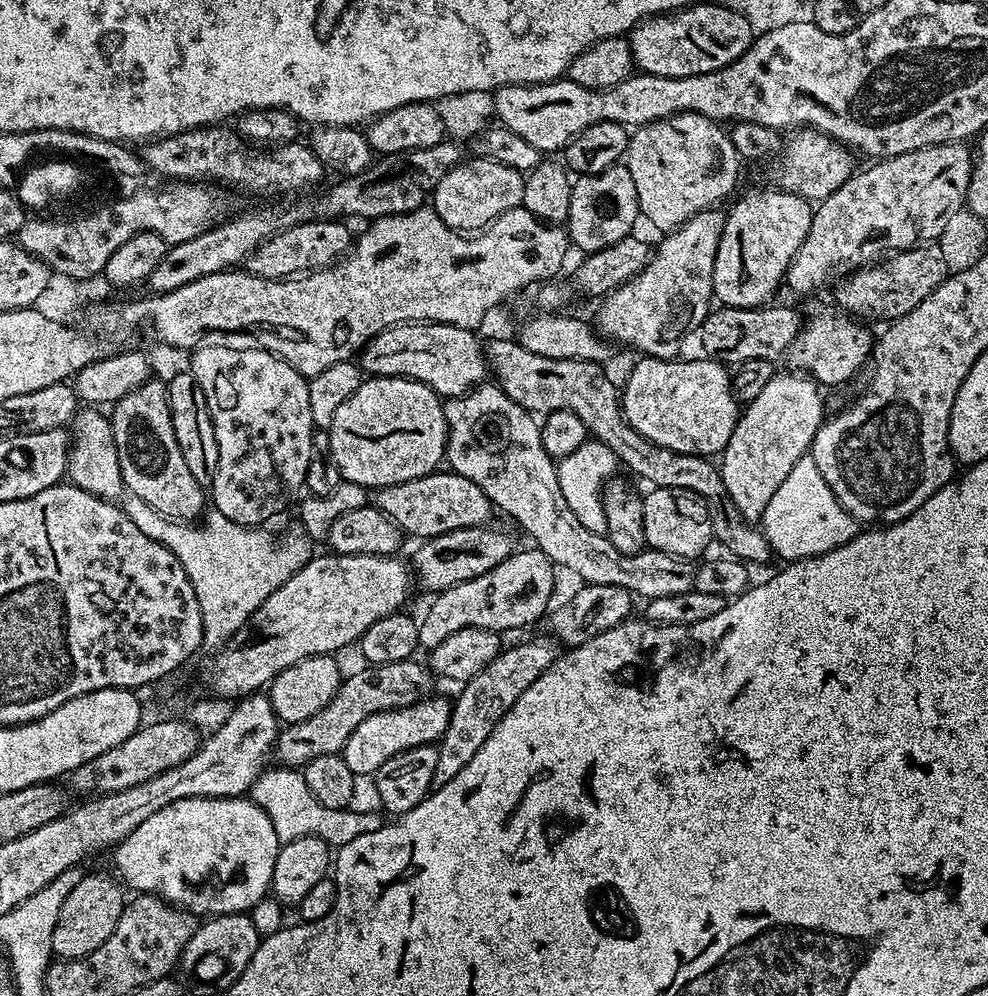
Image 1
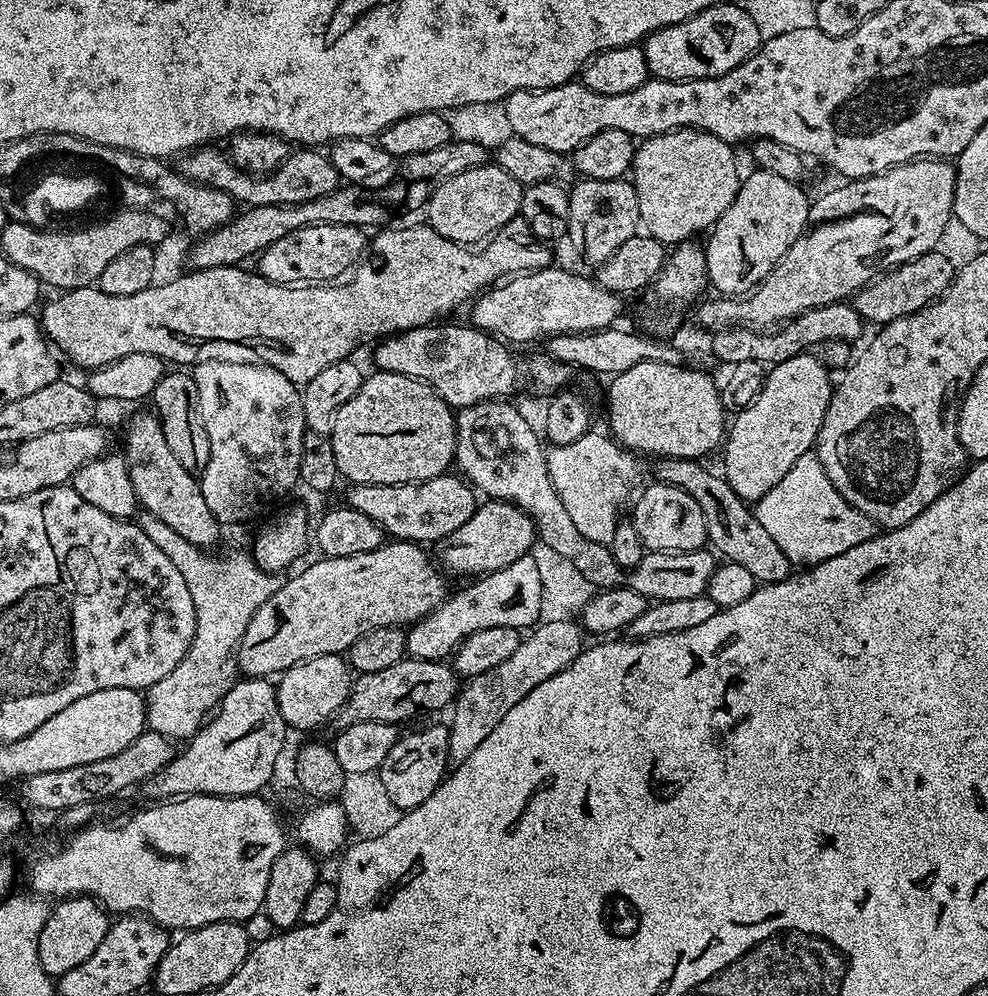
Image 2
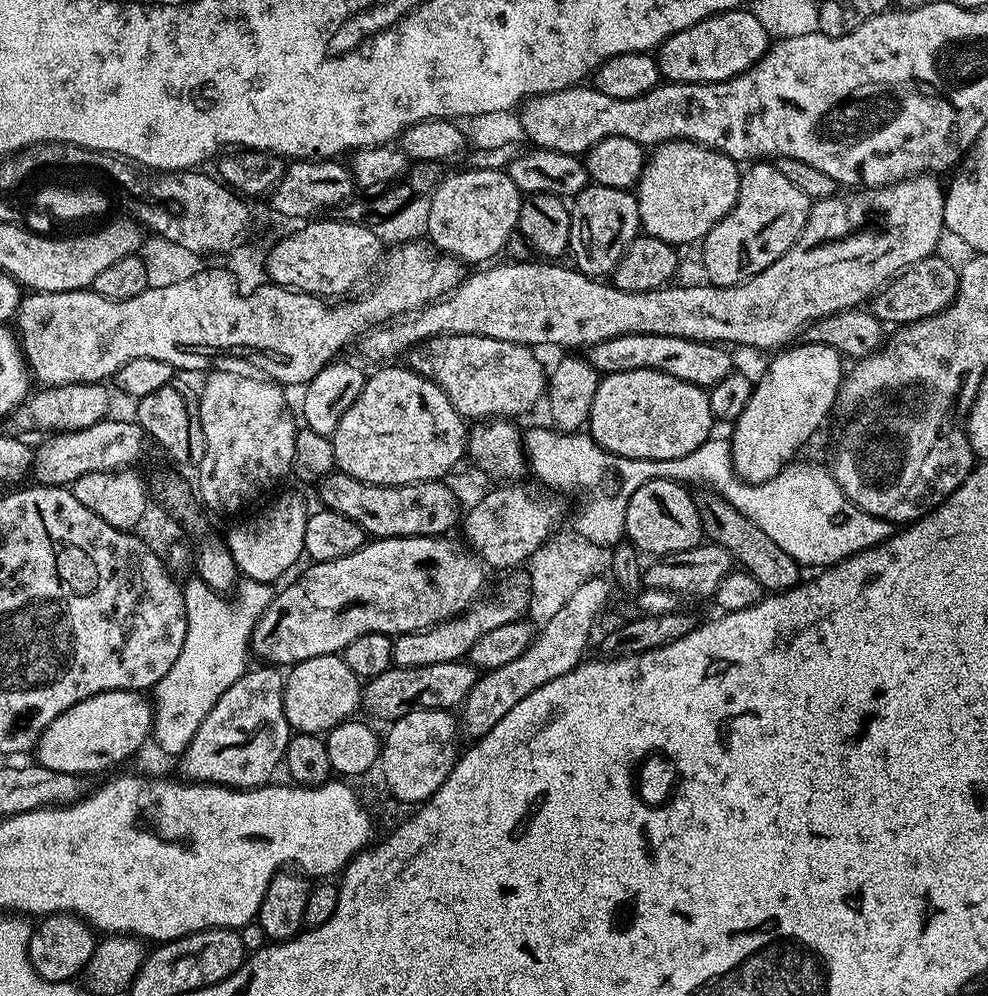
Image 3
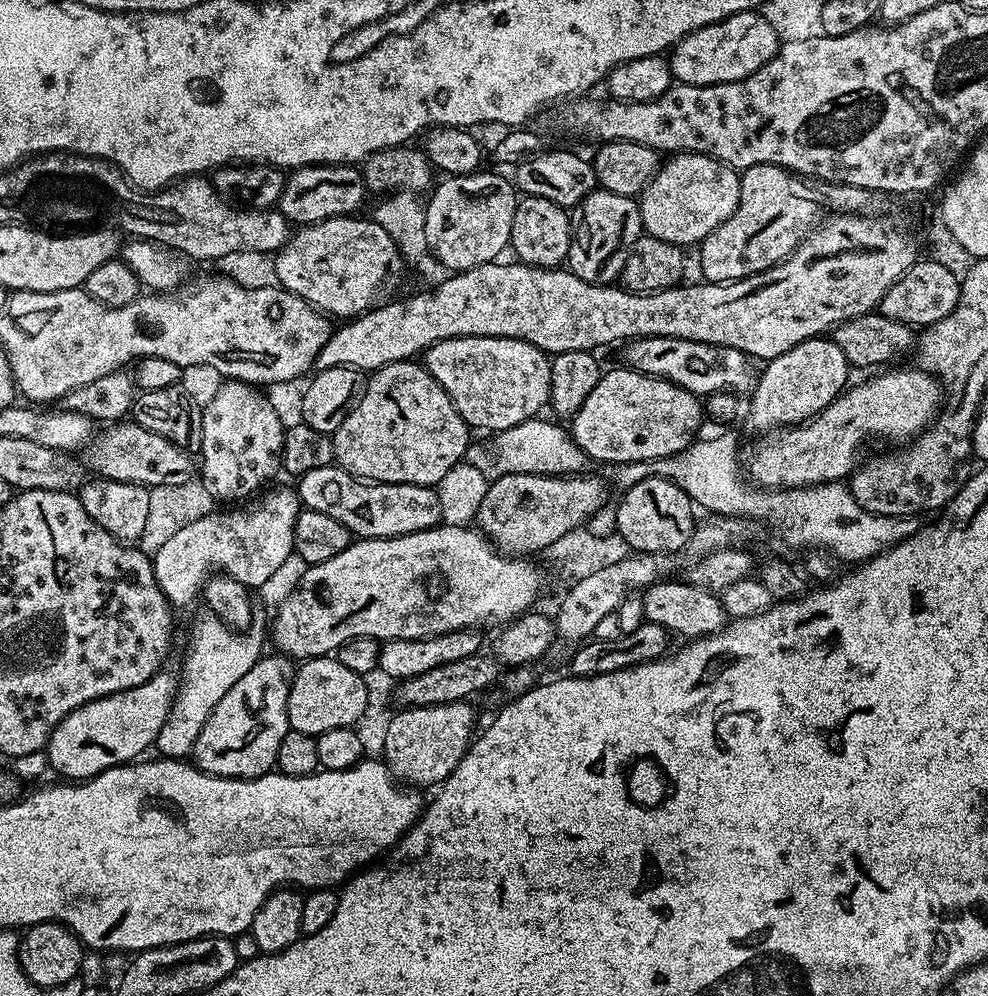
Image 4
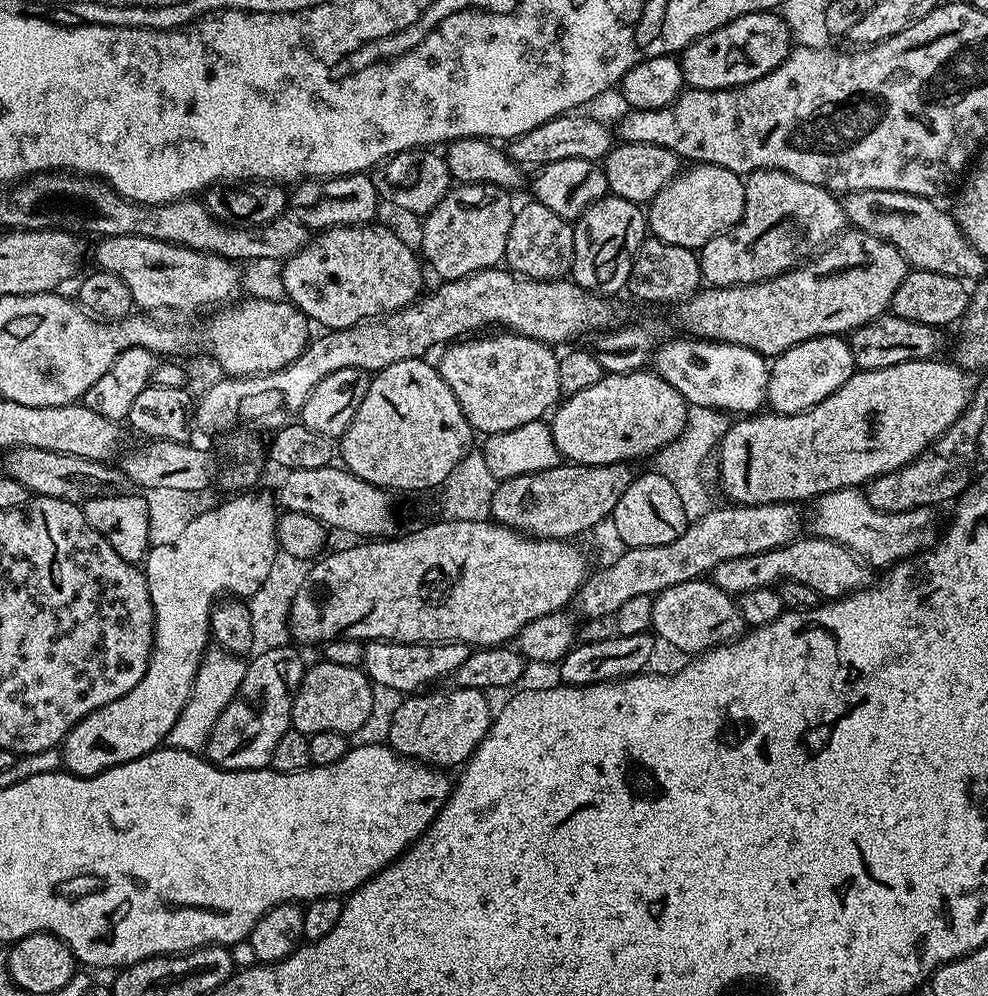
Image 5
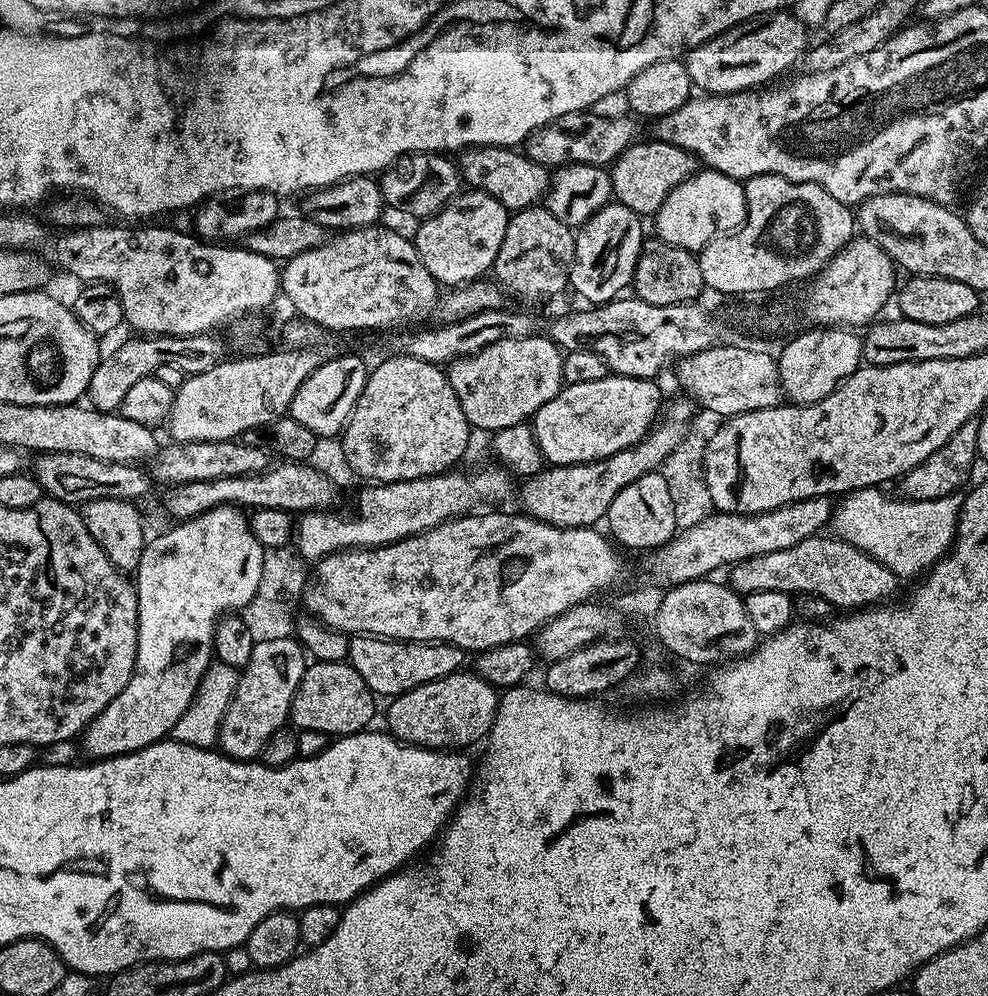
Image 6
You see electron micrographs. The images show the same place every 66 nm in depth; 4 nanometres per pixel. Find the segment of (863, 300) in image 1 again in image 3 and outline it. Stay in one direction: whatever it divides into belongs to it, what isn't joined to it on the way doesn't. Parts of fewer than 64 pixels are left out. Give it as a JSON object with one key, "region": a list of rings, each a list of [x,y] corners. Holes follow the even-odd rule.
{"region":[[[933,254],[922,258],[911,268],[905,268],[899,276],[884,285],[870,301],[870,311],[885,326],[903,326],[913,324],[922,318],[938,314],[955,298],[960,274],[957,268],[944,262],[940,256]]]}

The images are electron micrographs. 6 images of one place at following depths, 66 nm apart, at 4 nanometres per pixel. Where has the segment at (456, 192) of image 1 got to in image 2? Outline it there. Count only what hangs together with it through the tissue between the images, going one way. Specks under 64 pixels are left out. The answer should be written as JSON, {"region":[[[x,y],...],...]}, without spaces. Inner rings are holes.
{"region":[[[494,162],[483,164],[481,168],[471,168],[442,182],[442,186],[434,190],[426,205],[426,223],[450,242],[465,246],[479,245],[487,241],[493,232],[506,226],[506,222],[520,216],[524,189],[525,185],[510,178],[510,174]]]}

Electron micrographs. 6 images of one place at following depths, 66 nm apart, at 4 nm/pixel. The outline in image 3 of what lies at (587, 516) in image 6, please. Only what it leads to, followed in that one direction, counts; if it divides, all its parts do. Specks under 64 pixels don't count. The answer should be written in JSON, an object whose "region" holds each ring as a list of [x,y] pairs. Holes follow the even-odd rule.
{"region":[[[504,482],[489,487],[482,500],[467,509],[462,520],[463,539],[489,569],[516,568],[519,564],[521,567],[560,528],[564,520],[564,504],[560,500],[563,499],[559,495],[544,490],[531,492],[524,482]]]}

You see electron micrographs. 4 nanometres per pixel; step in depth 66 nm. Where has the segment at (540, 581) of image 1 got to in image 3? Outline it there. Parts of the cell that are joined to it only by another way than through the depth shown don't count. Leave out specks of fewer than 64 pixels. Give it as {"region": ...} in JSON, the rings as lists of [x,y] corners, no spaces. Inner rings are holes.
{"region":[[[527,579],[508,580],[505,584],[497,586],[493,596],[487,596],[477,599],[476,603],[470,605],[466,611],[451,616],[441,624],[435,624],[433,628],[426,628],[419,632],[403,632],[402,635],[395,637],[392,642],[393,665],[398,668],[413,668],[434,666],[437,662],[464,660],[468,651],[474,646],[474,642],[482,638],[482,634],[487,634],[498,626],[506,626],[515,620],[523,620],[529,615],[528,603],[531,594]]]}

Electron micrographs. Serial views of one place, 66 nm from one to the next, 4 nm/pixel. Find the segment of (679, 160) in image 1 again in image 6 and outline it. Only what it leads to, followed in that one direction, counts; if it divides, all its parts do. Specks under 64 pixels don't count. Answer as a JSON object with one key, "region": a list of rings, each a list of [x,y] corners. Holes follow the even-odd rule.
{"region":[[[698,170],[693,176],[686,178],[686,182],[674,186],[670,194],[666,194],[654,217],[655,235],[670,246],[678,246],[696,254],[717,236],[741,228],[747,217],[746,194],[741,181],[721,172]]]}

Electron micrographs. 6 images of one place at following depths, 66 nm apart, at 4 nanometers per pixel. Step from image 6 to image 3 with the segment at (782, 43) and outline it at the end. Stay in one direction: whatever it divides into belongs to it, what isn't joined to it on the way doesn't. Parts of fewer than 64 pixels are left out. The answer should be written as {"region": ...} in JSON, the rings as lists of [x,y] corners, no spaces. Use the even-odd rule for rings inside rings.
{"region":[[[752,10],[720,12],[666,38],[654,55],[660,75],[674,84],[713,84],[745,72],[768,52],[770,37]]]}

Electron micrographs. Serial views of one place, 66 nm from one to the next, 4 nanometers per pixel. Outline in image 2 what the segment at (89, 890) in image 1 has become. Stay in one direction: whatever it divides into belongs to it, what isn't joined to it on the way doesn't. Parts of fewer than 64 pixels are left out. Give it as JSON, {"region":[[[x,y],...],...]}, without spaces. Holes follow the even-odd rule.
{"region":[[[69,896],[61,899],[60,904],[51,909],[46,918],[46,926],[42,926],[42,934],[38,940],[38,956],[42,962],[42,970],[53,978],[58,978],[74,966],[82,966],[98,946],[102,946],[102,938],[106,938],[110,927],[110,916],[99,900],[91,896]]]}

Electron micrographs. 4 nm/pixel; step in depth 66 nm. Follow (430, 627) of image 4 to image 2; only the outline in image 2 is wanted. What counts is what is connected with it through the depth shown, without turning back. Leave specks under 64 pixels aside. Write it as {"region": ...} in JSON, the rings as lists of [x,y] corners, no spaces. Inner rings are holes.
{"region":[[[385,542],[378,550],[346,558],[317,559],[317,564],[301,570],[297,576],[285,579],[280,589],[250,618],[246,634],[234,653],[236,667],[248,678],[272,678],[290,666],[301,664],[322,654],[344,654],[362,634],[378,626],[411,626],[430,614],[449,595],[450,587],[444,579],[445,573],[431,555],[423,552],[416,542]]]}

